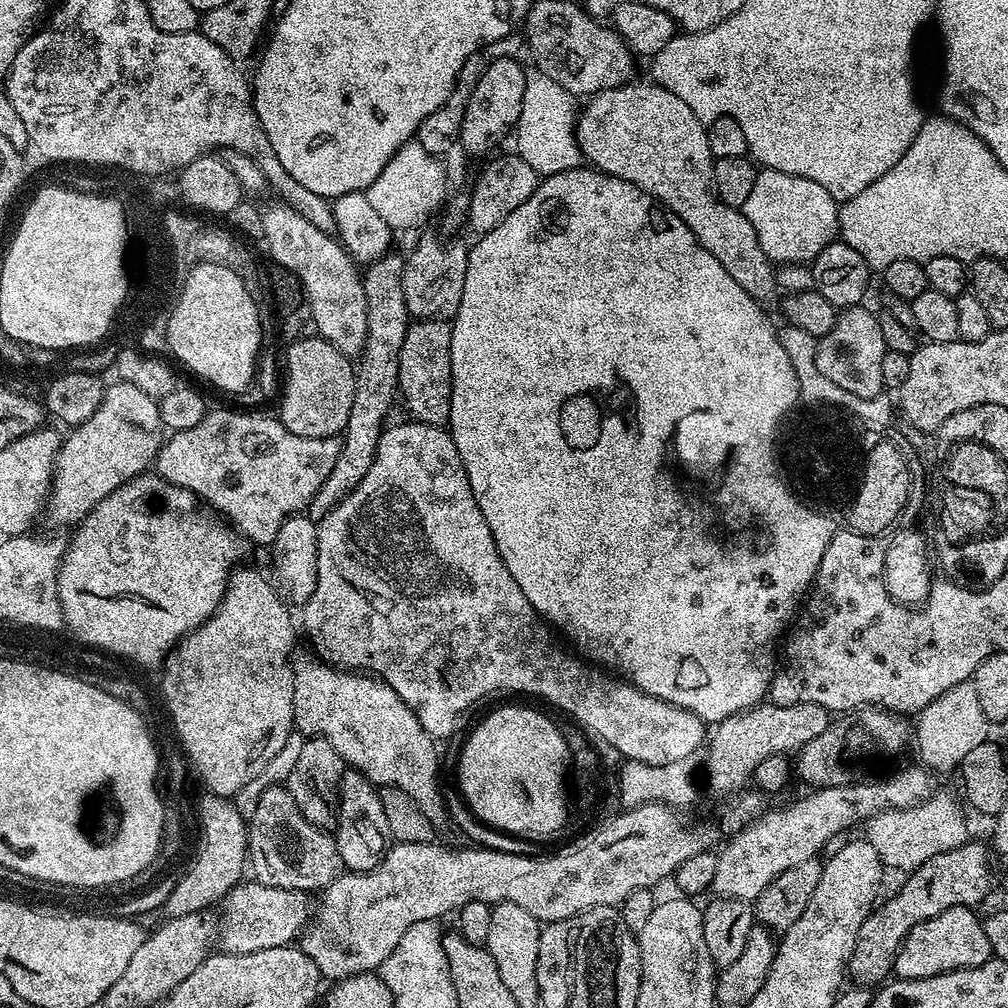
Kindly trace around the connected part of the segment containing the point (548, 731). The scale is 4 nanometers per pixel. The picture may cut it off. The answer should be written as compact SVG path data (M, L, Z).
M512 704L509 708L496 708L472 733L468 736L468 741L464 744L464 749L460 752L460 785L458 791L464 797L465 804L471 808L472 813L487 824L490 828L495 828L497 832L506 832L517 838L536 838L532 836L552 836L564 824L564 819L568 816L568 800L564 797L564 767L567 769L570 764L568 747L564 741L564 733L561 725L555 724L548 716L543 716L540 712L535 712L532 708L519 708Z

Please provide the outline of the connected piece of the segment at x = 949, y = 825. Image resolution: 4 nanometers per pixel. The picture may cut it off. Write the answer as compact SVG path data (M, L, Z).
M937 791L929 800L915 804L913 808L892 808L872 817L866 824L867 842L878 850L885 869L901 868L904 874L913 872L930 858L969 843L968 824L964 821L965 809L961 808L956 805L954 797Z

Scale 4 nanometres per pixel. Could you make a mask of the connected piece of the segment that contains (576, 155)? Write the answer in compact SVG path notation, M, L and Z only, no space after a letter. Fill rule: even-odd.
M530 78L526 82L526 98L522 106L522 114L518 118L514 129L514 140L516 136L515 155L521 156L541 177L553 176L562 170L574 170L581 167L582 157L580 147L576 141L576 122L578 119L578 100L572 93L567 92L558 82L547 78Z

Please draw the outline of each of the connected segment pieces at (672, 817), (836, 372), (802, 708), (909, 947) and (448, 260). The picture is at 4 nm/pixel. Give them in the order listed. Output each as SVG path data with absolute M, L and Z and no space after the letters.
M639 804L636 808L620 810L617 816L610 817L605 824L600 824L597 828L590 829L585 836L578 837L576 848L564 848L561 852L554 853L553 856L543 856L543 854L534 856L502 854L501 852L491 852L489 848L478 848L475 846L464 846L468 848L464 848L459 852L456 848L443 848L440 842L433 842L431 844L393 843L388 851L384 853L384 861L378 866L374 866L374 870L370 870L369 872L345 871L343 874L337 876L334 882L330 882L330 886L326 886L319 893L320 913L317 911L311 923L304 928L298 940L298 947L312 959L314 966L318 966L321 977L325 981L335 982L337 980L345 980L351 976L360 976L363 972L375 973L382 966L382 962L386 962L386 958L390 958L390 954L394 954L394 946L398 946L399 940L402 939L402 934L406 934L406 930L410 930L410 926L414 926L414 922L426 922L427 920L439 921L441 919L440 916L446 915L447 912L455 913L462 906L466 906L466 902L485 900L489 906L500 904L501 902L514 902L514 906L522 906L522 910L526 910L526 914L534 914L534 918L541 922L568 919L594 907L619 906L626 897L634 894L634 890L642 890L643 888L649 890L655 889L655 884L660 884L667 876L669 879L669 877L675 874L678 866L682 866L682 862L686 862L686 858L690 858L693 854L698 854L699 852L715 849L721 843L720 828L718 825L687 824L680 815L681 813L677 809L670 808L666 804Z
M864 307L846 308L837 315L832 329L816 341L816 361L818 370L822 370L822 374L834 382L834 386L842 386L842 390L850 390L850 394L869 400L885 391L882 358L886 349L877 313Z
M761 702L757 704L755 708L749 708L746 712L740 712L736 716L731 716L730 718L726 718L725 720L720 721L719 724L715 725L715 727L711 729L710 739L707 741L706 744L706 752L708 748L709 786L712 787L718 795L729 795L728 797L731 797L733 794L739 793L741 790L747 789L752 779L752 775L754 774L754 770L758 770L758 765L760 765L762 761L764 761L766 758L770 758L771 756L792 754L795 753L797 750L804 748L805 745L809 744L810 742L814 742L814 738L818 738L818 734L822 734L822 730L826 730L829 726L829 723L830 713L827 708L823 708L822 706L814 706L813 704L795 704L794 706L790 706L789 708L783 708L780 704L773 704L771 702Z
M954 907L950 910L942 910L942 914L914 926L914 930L910 930L910 934L902 942L896 955L895 975L902 980L921 980L954 970L982 966L988 960L993 959L990 941L986 938L984 921L980 916L976 917L974 913L972 908Z
M424 236L417 242L416 249L407 253L402 270L402 294L406 294L409 317L455 317L464 289L468 249L469 245L460 240L439 240L436 236Z

